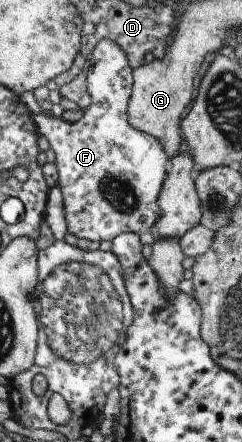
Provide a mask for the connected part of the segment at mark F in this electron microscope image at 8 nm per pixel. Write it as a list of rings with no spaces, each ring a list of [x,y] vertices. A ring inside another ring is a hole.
[[[104,37],[92,48],[88,62],[85,84],[90,104],[79,120],[68,122],[41,113],[30,115],[36,131],[47,139],[54,154],[67,234],[111,242],[121,233],[151,230],[160,215],[157,195],[169,159],[158,140],[127,122],[132,69],[119,44]]]

